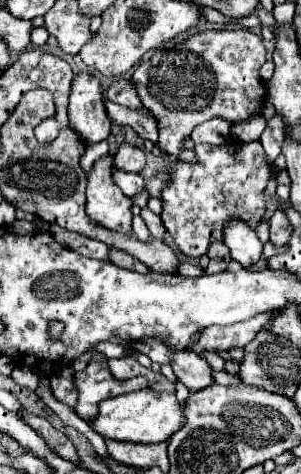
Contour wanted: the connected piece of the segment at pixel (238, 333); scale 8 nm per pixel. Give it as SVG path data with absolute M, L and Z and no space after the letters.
M259 314L255 318L249 318L245 322L233 324L233 326L209 326L203 330L199 342L191 348L197 354L205 350L215 350L215 352L227 352L231 346L243 348L251 338L255 338L255 332L263 328L273 316L271 314Z

